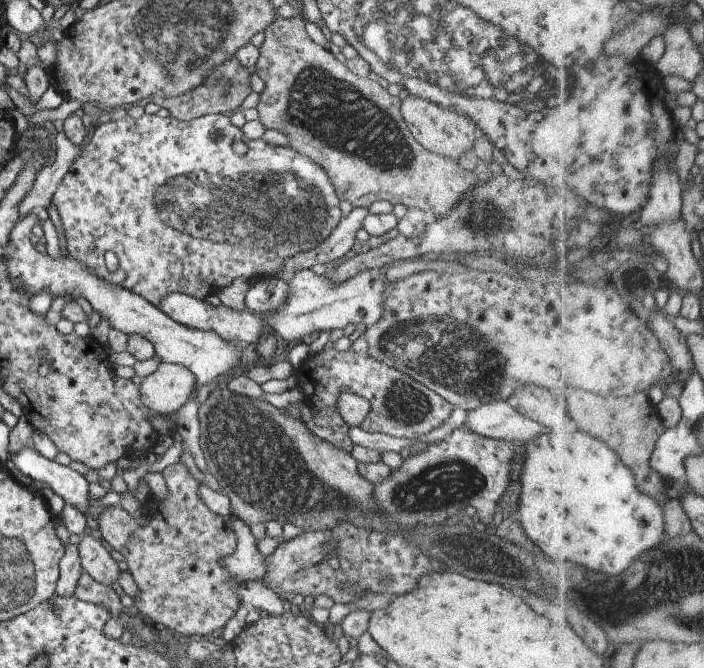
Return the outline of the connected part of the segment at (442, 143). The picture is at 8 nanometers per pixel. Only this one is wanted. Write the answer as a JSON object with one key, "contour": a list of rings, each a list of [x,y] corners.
{"contour":[[[409,95],[405,100],[402,99],[401,113],[416,142],[426,150],[455,159],[466,152],[474,152],[472,146],[479,133],[475,122],[469,117],[414,95]]]}

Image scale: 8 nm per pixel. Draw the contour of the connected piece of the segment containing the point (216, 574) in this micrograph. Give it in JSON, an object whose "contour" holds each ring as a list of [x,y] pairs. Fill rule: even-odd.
{"contour":[[[180,460],[167,466],[161,473],[170,493],[166,500],[159,500],[160,510],[152,510],[152,517],[148,517],[150,522],[146,526],[140,526],[142,520],[132,518],[120,506],[111,506],[98,520],[102,541],[123,554],[134,582],[140,589],[140,595],[137,599],[134,598],[134,604],[144,616],[148,616],[154,623],[164,624],[165,629],[184,635],[185,640],[202,638],[205,634],[224,627],[241,605],[237,592],[240,583],[219,563],[234,552],[237,538],[230,524],[231,518],[212,513],[200,500],[196,493],[200,484]]]}

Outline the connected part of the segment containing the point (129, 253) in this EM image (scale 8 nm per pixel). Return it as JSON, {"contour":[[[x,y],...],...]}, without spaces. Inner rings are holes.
{"contour":[[[144,113],[138,119],[126,114],[120,120],[102,123],[95,129],[89,143],[83,145],[79,157],[69,166],[67,173],[55,190],[52,203],[57,206],[61,216],[69,256],[95,270],[99,278],[123,286],[131,292],[143,296],[157,307],[163,298],[172,293],[184,293],[204,301],[206,296],[218,293],[223,286],[228,286],[237,278],[259,281],[262,278],[274,277],[284,261],[290,262],[290,258],[293,258],[295,254],[309,251],[318,246],[318,243],[325,241],[342,218],[340,200],[335,186],[319,164],[292,147],[277,147],[266,143],[263,139],[248,139],[242,133],[241,128],[231,123],[230,114],[204,115],[188,122],[172,116],[162,118],[157,114],[151,115],[150,113]],[[238,140],[248,146],[245,155],[238,155],[232,149],[234,142],[238,142]],[[108,250],[112,250],[119,260],[119,268],[114,273],[106,269],[104,254]]]}

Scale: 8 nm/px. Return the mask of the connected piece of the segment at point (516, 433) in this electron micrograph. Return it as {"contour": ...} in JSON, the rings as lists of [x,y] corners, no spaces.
{"contour":[[[478,402],[467,412],[468,428],[480,436],[503,441],[526,442],[546,428],[518,414],[508,402]]]}

